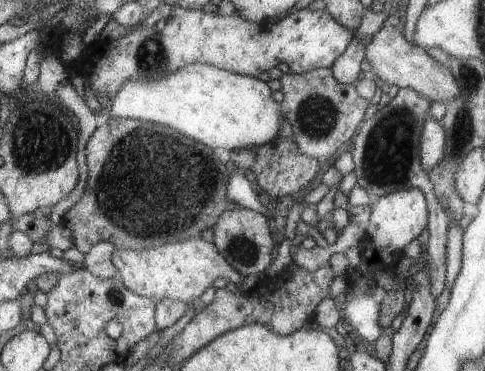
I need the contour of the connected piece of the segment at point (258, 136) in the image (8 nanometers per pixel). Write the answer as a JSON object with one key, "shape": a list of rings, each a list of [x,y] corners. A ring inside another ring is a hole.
{"shape":[[[191,63],[186,64],[185,67],[181,67],[175,72],[169,74],[169,76],[165,75],[162,77],[157,77],[157,80],[149,80],[149,82],[141,82],[141,81],[132,81],[126,80],[124,81],[119,90],[112,96],[110,101],[109,111],[102,110],[103,114],[107,113],[109,118],[111,117],[121,117],[121,118],[132,118],[137,120],[149,120],[149,122],[155,122],[155,124],[167,124],[169,128],[179,128],[179,132],[183,132],[185,136],[191,136],[193,140],[199,140],[201,144],[207,144],[209,148],[225,148],[225,150],[241,150],[241,148],[251,148],[251,147],[263,147],[264,145],[271,144],[277,138],[277,134],[279,134],[279,120],[281,120],[281,116],[279,116],[279,106],[273,102],[273,98],[271,98],[271,90],[267,88],[267,84],[265,82],[261,82],[261,80],[255,78],[251,78],[249,75],[238,75],[231,74],[231,72],[224,71],[223,69],[218,69],[217,67],[208,65],[207,63]]]}

